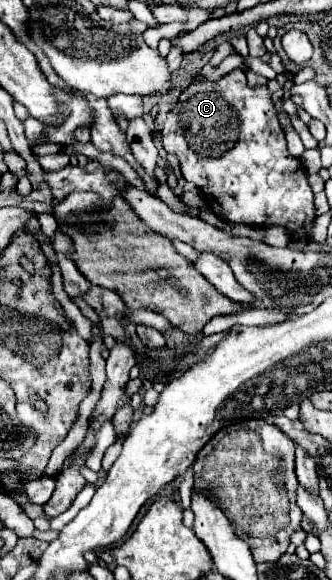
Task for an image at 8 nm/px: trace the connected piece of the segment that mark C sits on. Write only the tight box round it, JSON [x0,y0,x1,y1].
[162,68,316,242]

